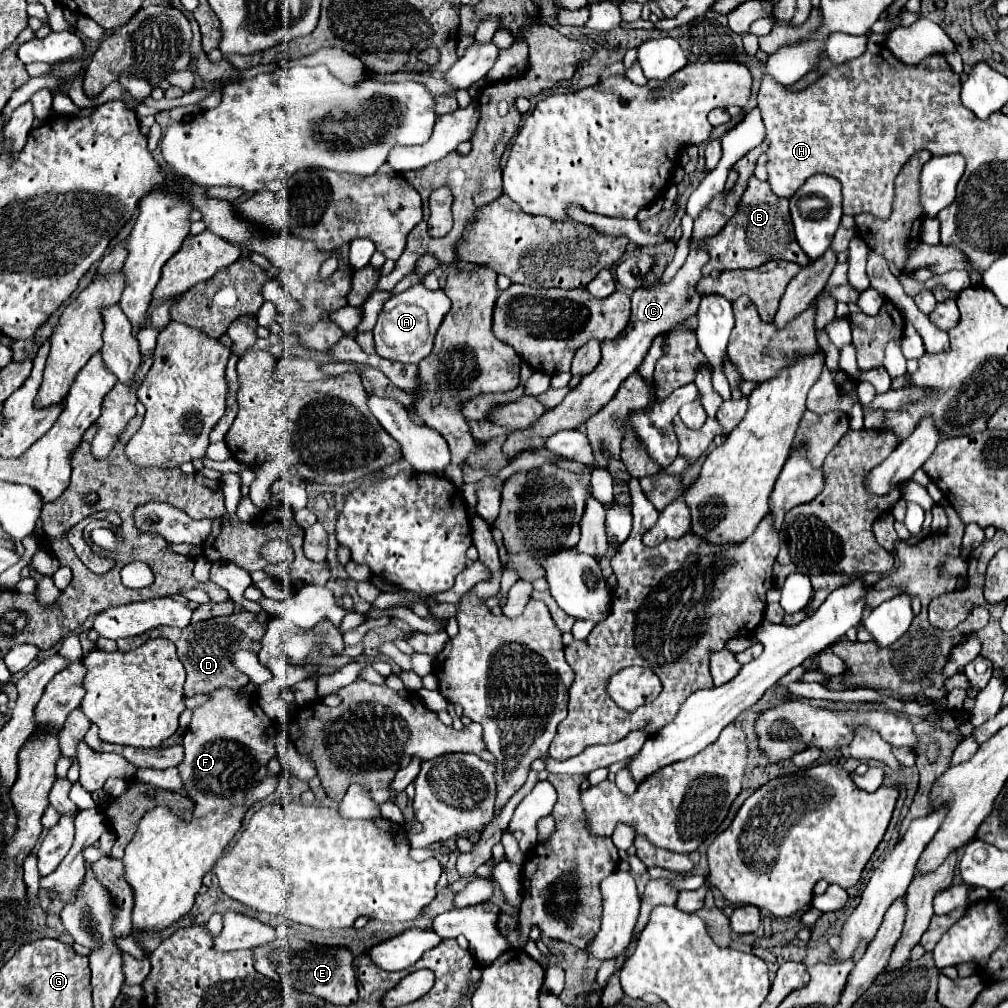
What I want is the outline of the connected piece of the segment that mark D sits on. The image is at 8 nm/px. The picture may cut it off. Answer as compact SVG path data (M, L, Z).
M237 611L229 617L217 617L209 621L199 621L195 625L187 625L183 629L177 627L155 627L143 635L129 637L129 639L119 639L117 649L119 651L131 651L135 649L135 641L147 641L149 637L165 637L175 643L177 655L183 661L187 669L187 679L185 679L185 695L197 695L197 693L211 693L219 687L245 687L249 683L247 675L239 673L231 665L231 657L235 651L249 649L249 651L259 651L261 649L261 637L267 627L267 615L265 613L249 613L249 611Z

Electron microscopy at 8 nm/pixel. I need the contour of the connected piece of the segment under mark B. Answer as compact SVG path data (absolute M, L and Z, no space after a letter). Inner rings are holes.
M757 177L749 179L749 187L739 203L739 211L729 219L725 229L711 239L703 239L701 245L705 253L709 253L709 263L703 267L703 277L709 277L713 271L753 269L771 259L795 261L801 267L811 263L811 259L803 255L803 249L793 235L793 225L789 219L789 199L777 197L771 191L771 185L767 181L759 181Z

